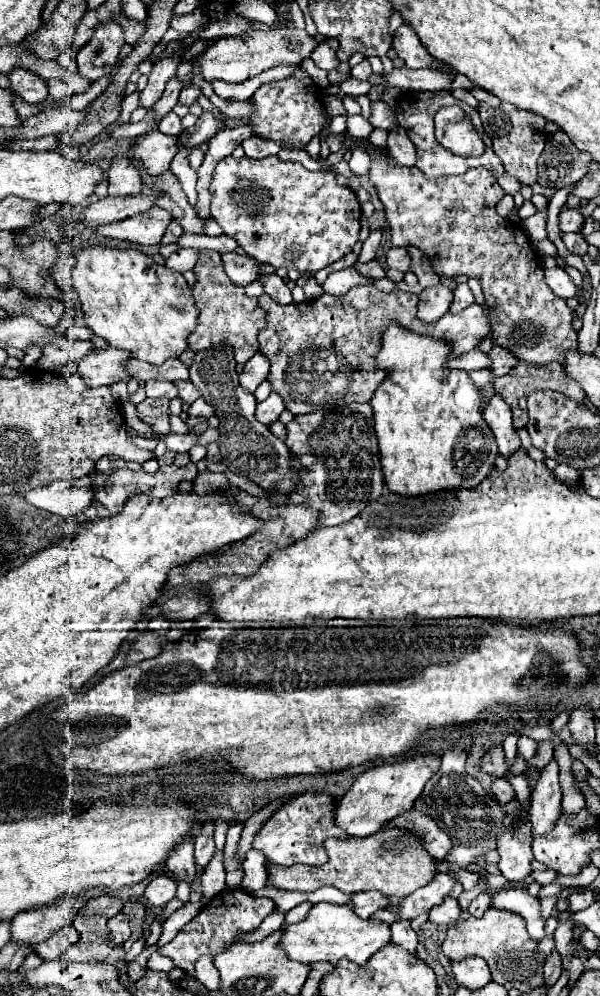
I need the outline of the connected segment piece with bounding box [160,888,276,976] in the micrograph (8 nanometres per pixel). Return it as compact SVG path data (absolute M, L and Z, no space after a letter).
M226 888L220 894L216 894L194 919L184 925L172 942L162 946L160 954L172 958L176 968L182 968L186 974L194 976L194 962L202 954L222 952L222 948L228 946L236 934L256 930L262 924L262 920L270 912L274 912L274 908L276 906L270 898L254 896L244 888Z

